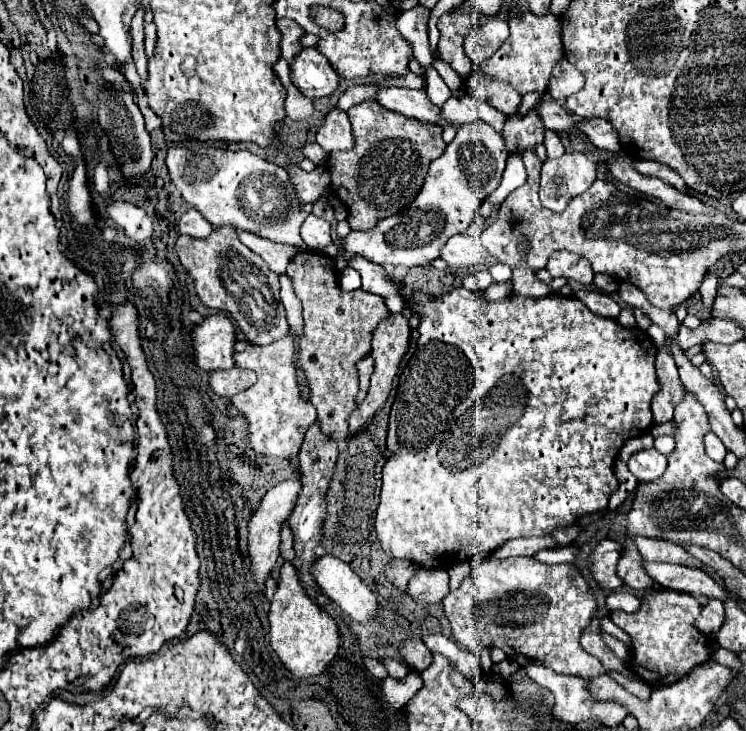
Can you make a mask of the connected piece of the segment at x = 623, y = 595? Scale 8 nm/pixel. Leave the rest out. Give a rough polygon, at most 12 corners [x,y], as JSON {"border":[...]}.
{"border":[[628,591],[608,595],[608,611],[636,611],[640,599]]}

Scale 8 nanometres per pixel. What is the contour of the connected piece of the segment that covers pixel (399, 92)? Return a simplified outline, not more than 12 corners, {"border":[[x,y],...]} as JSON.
{"border":[[380,87],[376,103],[416,121],[450,127],[424,89]]}

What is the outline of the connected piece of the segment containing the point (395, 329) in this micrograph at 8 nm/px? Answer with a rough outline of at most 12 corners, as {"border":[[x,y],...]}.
{"border":[[404,313],[372,333],[374,375],[366,399],[350,413],[350,435],[384,405],[410,345]]}

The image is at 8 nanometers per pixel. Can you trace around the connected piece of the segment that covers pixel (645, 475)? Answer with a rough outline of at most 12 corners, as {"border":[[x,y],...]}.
{"border":[[654,447],[630,457],[630,473],[642,483],[666,471],[666,457]]}

